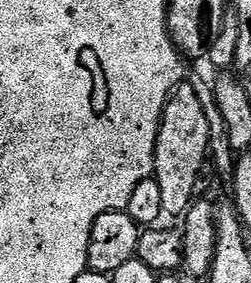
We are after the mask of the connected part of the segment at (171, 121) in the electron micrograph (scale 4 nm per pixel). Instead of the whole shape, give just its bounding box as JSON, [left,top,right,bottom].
[153,85,210,215]

